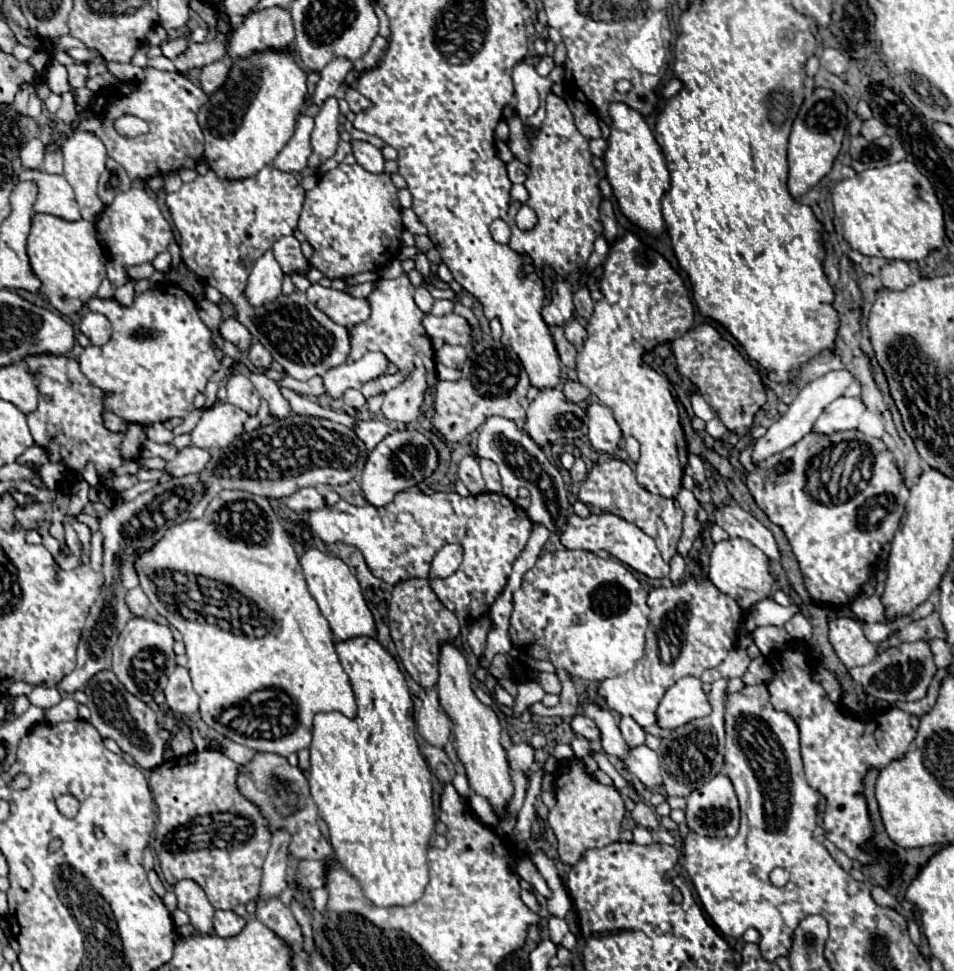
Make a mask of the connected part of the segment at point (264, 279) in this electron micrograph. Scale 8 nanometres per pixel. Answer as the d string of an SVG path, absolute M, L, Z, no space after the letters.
M269 250L255 262L243 296L247 298L247 302L251 306L269 304L281 294L281 282L283 282L281 266L275 262L275 258Z

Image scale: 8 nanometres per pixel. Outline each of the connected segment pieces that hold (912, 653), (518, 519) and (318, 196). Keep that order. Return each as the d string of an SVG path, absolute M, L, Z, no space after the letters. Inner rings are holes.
M917 640L917 642L905 642L899 646L901 652L901 662L899 664L891 664L891 648L885 650L881 656L877 656L875 662L867 664L867 666L857 666L857 668L847 668L849 676L861 684L865 688L867 694L881 698L885 702L897 702L897 700L921 700L927 694L927 688L937 672L937 666L933 662L933 654L929 648L929 642L925 640ZM879 674L897 674L897 676L879 676Z
M405 490L405 492L399 492L395 496L395 500L383 508L375 508L375 506L367 506L367 504L357 508L357 506L351 506L351 504L339 500L335 506L307 510L305 514L307 514L311 528L317 532L317 536L325 544L345 542L345 544L357 546L363 552L365 562L367 562L369 570L373 572L373 576L381 578L387 584L397 584L405 578L419 578L419 576L429 578L429 568L431 568L433 556L445 544L461 544L463 562L457 568L457 572L447 578L441 578L441 580L431 580L431 588L435 590L439 600L459 618L459 622L467 624L467 626L471 622L479 620L485 612L489 612L489 608L493 606L497 596L503 592L507 578L511 574L511 566L517 560L517 556L521 554L521 550L525 548L525 544L531 536L531 528L533 528L533 522L527 518L527 514L519 506L513 504L513 500L509 500L503 494L491 494L491 492L461 498L457 492L433 492L431 496L427 496L421 490Z
M341 162L337 168L325 172L317 186L309 192L305 192L305 204L299 216L299 230L307 238L307 242L313 246L311 264L325 272L329 280L353 276L359 272L379 270L385 260L389 262L393 256L399 254L401 248L401 234L403 234L403 222L401 222L401 206L397 200L397 188L391 182L389 174L373 174L367 172L359 164L345 164Z

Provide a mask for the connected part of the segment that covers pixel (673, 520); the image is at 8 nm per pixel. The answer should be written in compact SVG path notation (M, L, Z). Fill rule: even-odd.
M609 458L605 462L597 462L591 468L591 472L587 474L587 480L581 482L579 500L585 502L593 514L613 512L613 514L619 514L621 518L629 520L631 524L639 526L647 536L651 536L657 542L657 548L665 562L669 562L671 556L677 552L677 542L681 538L683 510L679 508L675 498L663 498L663 496L651 494L643 486L639 486L633 470L621 458Z

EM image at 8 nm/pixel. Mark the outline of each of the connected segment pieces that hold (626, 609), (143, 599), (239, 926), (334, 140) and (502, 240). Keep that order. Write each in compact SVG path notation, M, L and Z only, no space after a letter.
M555 550L543 552L535 566L523 574L521 588L513 592L513 612L509 622L511 640L517 648L525 648L535 660L549 660L555 668L581 680L615 678L631 670L643 658L647 622L647 592L639 580L617 560L599 558L587 550Z
M137 586L127 592L127 606L135 616L145 616L149 608L149 598L143 594L143 590Z
M217 910L215 912L215 918L213 918L213 928L215 928L215 934L221 936L221 938L231 938L235 934L239 934L245 926L245 918L237 916L235 912L231 910Z
M327 98L323 102L319 114L315 116L315 128L311 132L311 146L313 154L309 158L309 166L317 168L321 162L331 158L339 144L339 104L337 98Z
M497 218L497 220L491 224L491 234L493 234L495 242L499 242L499 244L507 244L507 242L509 242L509 236L511 236L509 226L507 226L501 218Z

